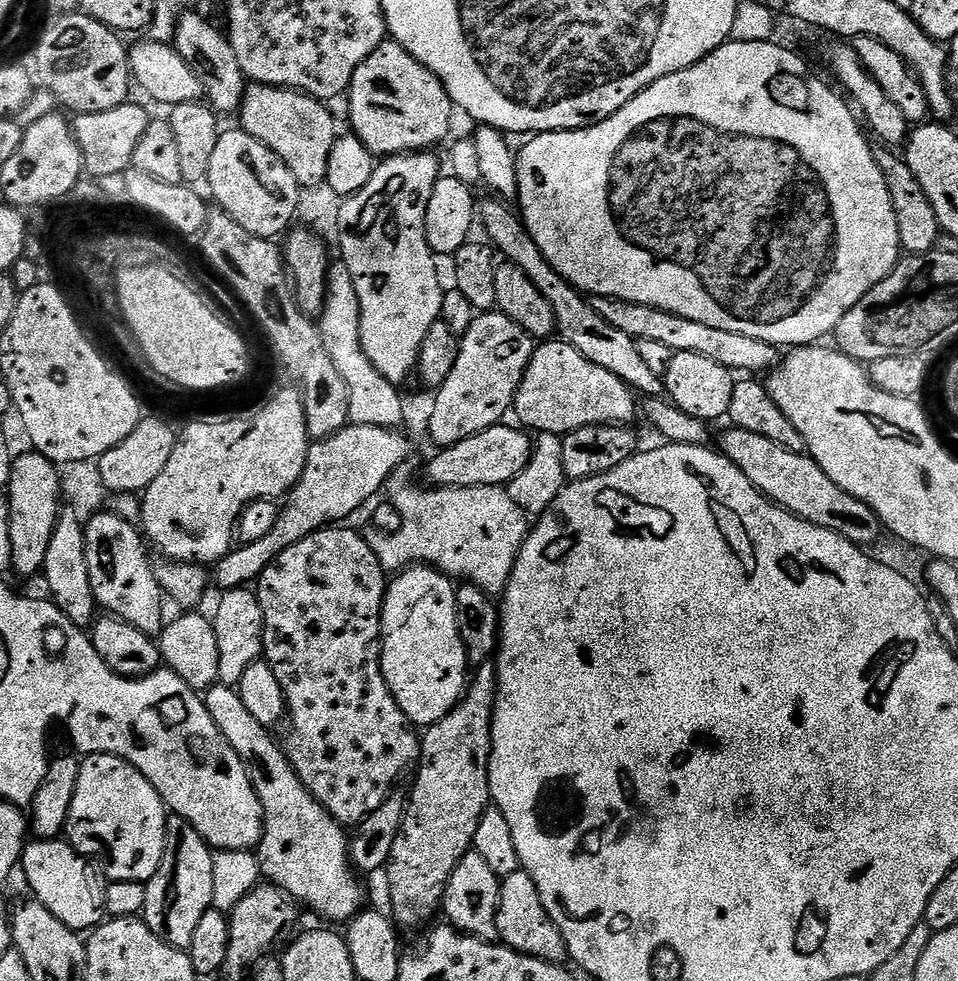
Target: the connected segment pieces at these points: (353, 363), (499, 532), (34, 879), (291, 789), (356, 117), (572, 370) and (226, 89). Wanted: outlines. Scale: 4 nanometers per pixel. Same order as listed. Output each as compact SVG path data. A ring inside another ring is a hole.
M343 260L331 263L328 269L328 288L318 325L324 344L349 392L349 421L358 425L383 428L399 427L404 418L404 406L397 385L389 382L366 356L361 342L361 302L358 300L350 270Z
M404 461L399 467L392 472L384 487L384 494L387 501L398 510L398 514L402 515L403 526L398 534L391 536L390 534L382 534L377 528L369 527L366 532L366 539L370 550L374 550L374 554L378 558L378 562L384 567L385 573L396 574L401 570L416 566L416 558L408 558L410 556L410 548L404 544L432 544L432 566L435 566L444 573L445 576L456 582L467 582L478 586L489 596L496 598L503 593L506 585L510 582L510 574L514 570L514 562L518 558L518 554L524 545L524 539L527 538L530 531L530 519L526 513L520 509L520 504L514 497L508 493L507 487L501 486L478 486L474 490L476 496L476 508L440 508L436 512L436 500L444 500L450 495L449 489L438 488L435 486L423 486L416 484L414 480L414 468L411 461ZM424 528L432 528L432 542L410 542L408 538L402 536L412 536L412 532L424 532Z
M33 839L24 846L22 873L28 879L35 903L46 906L58 922L70 926L81 934L95 930L106 919L106 894L108 884L103 879L92 880L89 861L81 856L67 839Z
M219 682L212 685L203 693L206 710L210 710L210 718L214 718L214 726L222 730L222 738L230 742L234 754L242 758L246 766L246 774L258 794L258 802L262 802L264 811L264 833L258 847L255 849L255 857L260 864L261 877L269 884L275 884L286 895L292 897L297 905L309 908L328 920L344 920L351 922L359 916L364 904L364 888L360 885L361 877L352 863L350 855L350 836L345 825L338 823L323 806L314 798L314 794L298 778L292 763L288 761L283 747L272 737L273 733L245 706L239 691L231 684Z
M385 38L378 46L378 50L374 50L374 54L370 54L370 58L366 58L362 66L358 66L352 79L349 96L352 106L351 129L377 158L431 149L436 146L432 144L446 139L448 131L452 128L454 105L439 76L433 74L416 56L407 52L399 42L391 38Z
M548 338L537 347L524 381L518 386L514 416L533 433L565 434L591 424L631 425L638 416L637 393L622 378L592 364L563 338Z
M196 11L181 13L180 21L176 23L174 46L204 81L207 103L220 114L239 113L246 99L246 77L242 66L238 66L238 54L234 54L234 46L228 41L225 29Z

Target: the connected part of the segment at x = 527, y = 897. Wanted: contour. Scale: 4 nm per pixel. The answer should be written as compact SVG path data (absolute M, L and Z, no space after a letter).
M521 870L501 879L496 925L500 940L506 948L513 948L515 952L551 964L563 965L569 959L566 938L562 938L562 930L554 926L554 918L546 914L538 886L534 886L534 878L530 878L526 871Z

